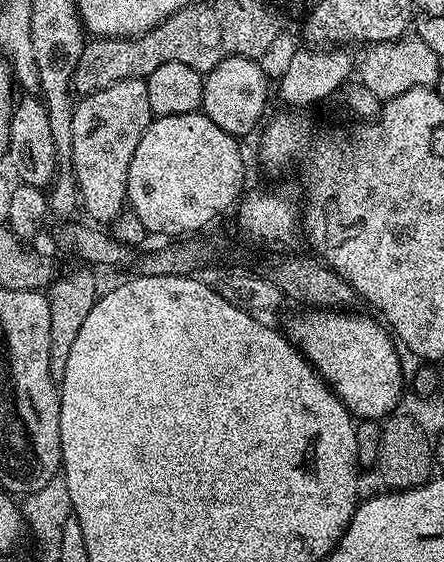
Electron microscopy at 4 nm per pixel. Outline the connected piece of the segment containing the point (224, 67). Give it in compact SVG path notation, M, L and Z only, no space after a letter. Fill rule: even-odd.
M233 55L216 69L205 72L202 81L201 114L208 116L224 133L235 137L243 137L258 122L263 122L262 114L266 111L266 98L272 95L272 87L266 84L266 75L262 72L261 62L246 59L243 55ZM262 119L262 120L261 120Z

